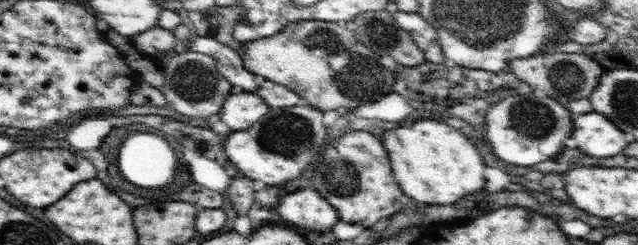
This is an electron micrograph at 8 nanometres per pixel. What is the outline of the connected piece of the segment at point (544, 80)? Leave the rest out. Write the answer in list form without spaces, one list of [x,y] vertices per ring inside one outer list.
[[[555,48],[543,50],[543,52],[527,58],[512,60],[509,66],[515,77],[525,82],[528,88],[541,90],[546,93],[547,98],[553,97],[563,106],[567,106],[573,100],[588,98],[605,72],[605,69],[597,61],[582,52],[567,53]]]

